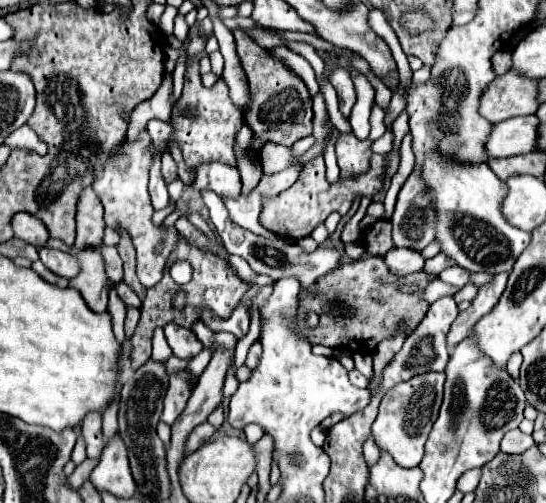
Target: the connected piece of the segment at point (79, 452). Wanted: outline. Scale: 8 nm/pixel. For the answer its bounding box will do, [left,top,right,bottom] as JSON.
[71,427,87,465]

